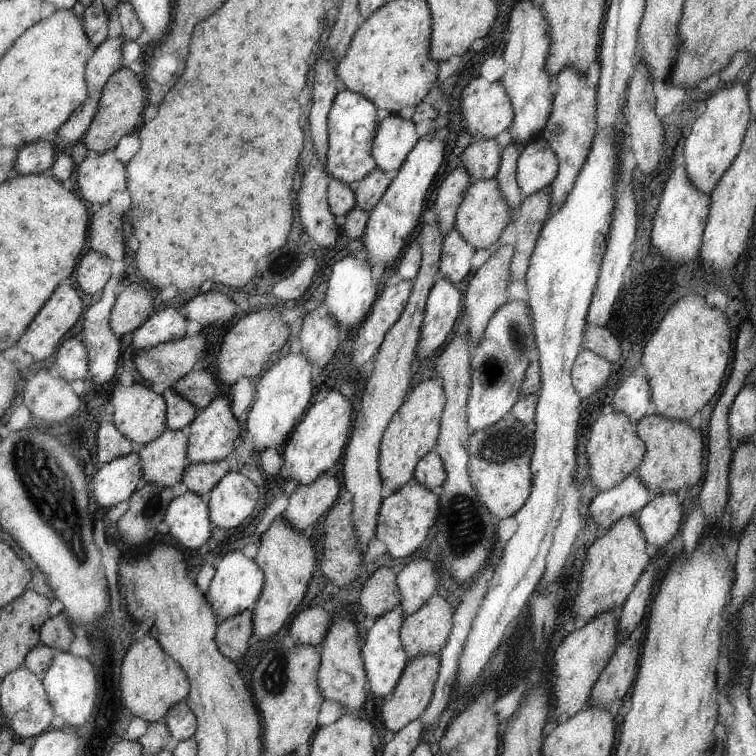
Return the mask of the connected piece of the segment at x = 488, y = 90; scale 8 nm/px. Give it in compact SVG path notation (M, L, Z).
M479 76L472 79L460 94L462 116L466 120L466 128L472 137L487 136L494 139L503 130L508 130L515 119L515 109L511 104L510 93L500 81L488 82Z

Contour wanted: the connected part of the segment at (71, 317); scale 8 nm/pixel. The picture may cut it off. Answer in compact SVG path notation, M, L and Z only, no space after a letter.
M64 284L60 285L60 292L47 301L48 308L44 308L40 316L35 316L36 324L27 328L28 332L24 332L18 343L24 354L32 356L35 361L52 359L60 342L74 328L84 310L80 294Z

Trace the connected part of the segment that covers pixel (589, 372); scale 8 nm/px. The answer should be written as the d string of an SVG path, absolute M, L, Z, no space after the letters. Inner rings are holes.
M584 349L575 363L572 380L580 396L588 398L610 378L612 370L612 364L605 357L600 358L599 354Z

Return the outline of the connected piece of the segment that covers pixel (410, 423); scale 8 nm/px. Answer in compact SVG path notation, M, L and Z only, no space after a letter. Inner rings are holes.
M436 377L419 383L405 396L402 406L386 427L379 446L379 468L384 485L384 499L413 482L419 460L437 446L438 428L442 428L440 416L443 416L444 404L447 404L444 391Z

